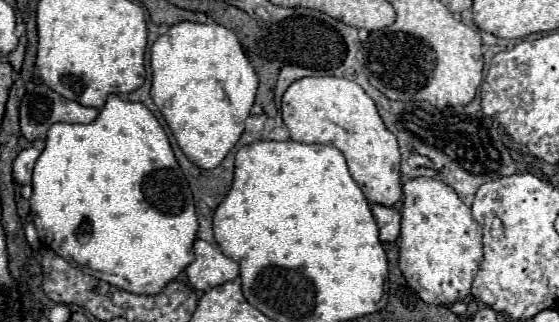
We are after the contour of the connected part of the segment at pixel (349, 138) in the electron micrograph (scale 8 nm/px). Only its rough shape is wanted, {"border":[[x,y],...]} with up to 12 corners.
{"border":[[357,82],[283,94],[295,142],[331,144],[369,202],[403,196],[397,138]]}

